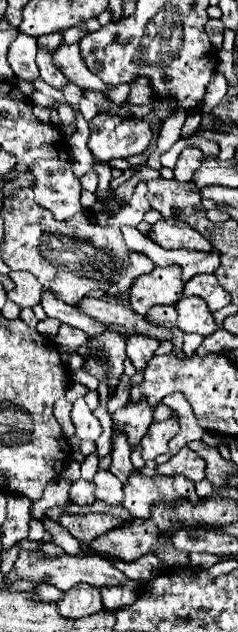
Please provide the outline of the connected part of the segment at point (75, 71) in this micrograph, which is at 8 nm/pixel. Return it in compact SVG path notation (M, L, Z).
M63 43L55 51L55 61L57 61L57 67L65 73L65 77L69 81L77 83L83 91L101 91L101 93L107 93L107 91L113 89L111 85L103 83L95 73L89 71L89 67L85 65L85 61L83 61L77 45Z

